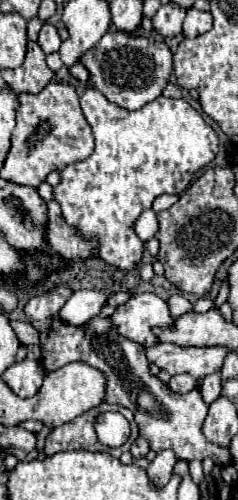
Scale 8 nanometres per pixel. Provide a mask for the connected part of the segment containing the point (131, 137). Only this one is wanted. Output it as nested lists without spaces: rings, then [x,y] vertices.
[[[88,87],[80,97],[80,107],[92,127],[96,149],[88,159],[72,163],[60,173],[60,183],[52,187],[54,199],[58,201],[62,217],[68,225],[72,225],[84,239],[96,239],[98,247],[92,249],[92,257],[98,257],[106,265],[128,273],[140,265],[144,251],[144,243],[132,229],[136,217],[144,209],[150,209],[158,195],[182,193],[190,185],[194,173],[214,161],[218,153],[218,135],[184,99],[166,99],[160,95],[156,101],[150,101],[138,111],[126,111],[112,105],[98,89]]]

